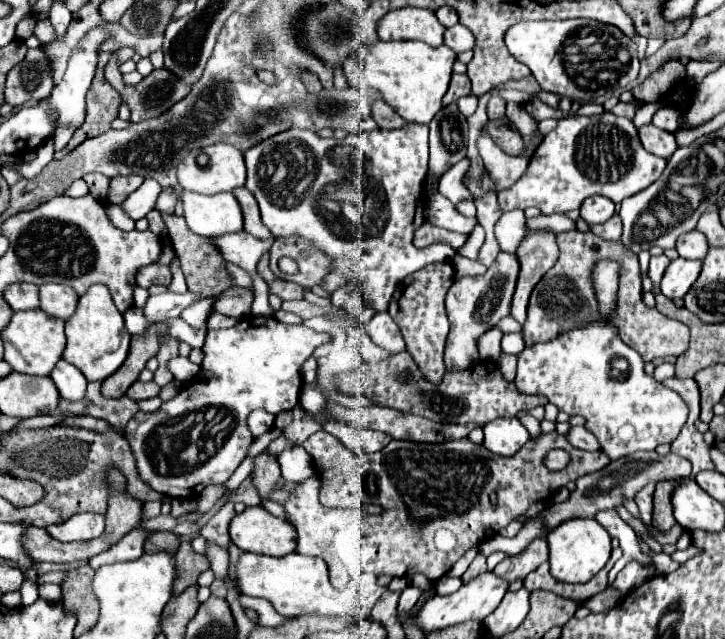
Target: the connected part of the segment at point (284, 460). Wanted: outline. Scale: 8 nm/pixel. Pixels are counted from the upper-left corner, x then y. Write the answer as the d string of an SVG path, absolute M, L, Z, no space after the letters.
M294 446L294 448L284 450L278 456L278 462L282 468L282 476L288 482L300 482L300 480L306 480L308 474L314 474L312 456L302 446Z

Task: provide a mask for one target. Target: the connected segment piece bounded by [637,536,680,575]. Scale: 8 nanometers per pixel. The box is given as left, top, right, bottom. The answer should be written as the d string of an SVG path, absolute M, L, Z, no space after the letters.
M639 536L637 538L640 544L640 548L642 548L642 552L644 552L644 554L647 556L652 557L651 559L654 565L656 565L656 575L668 574L679 568L680 564L672 560L669 555L665 554L664 552L652 552L652 550L648 548L646 543L644 543Z

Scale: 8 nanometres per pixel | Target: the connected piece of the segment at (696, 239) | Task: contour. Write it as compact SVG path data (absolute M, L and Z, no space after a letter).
M692 230L678 238L676 250L686 260L702 260L708 252L708 242L706 242L704 234L700 234L698 230Z

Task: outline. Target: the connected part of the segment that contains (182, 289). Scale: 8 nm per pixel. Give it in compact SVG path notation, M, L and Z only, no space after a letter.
M175 254L174 259L170 263L170 270L172 272L172 282L168 286L168 291L174 293L185 293L188 290L188 287L177 254Z

